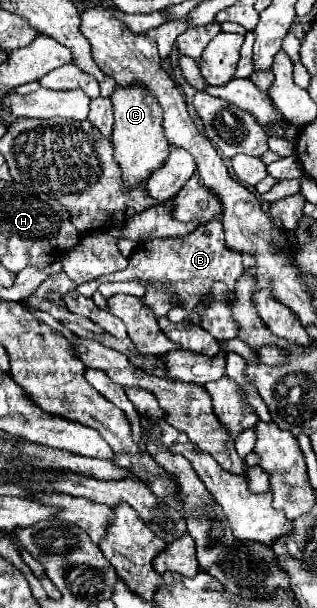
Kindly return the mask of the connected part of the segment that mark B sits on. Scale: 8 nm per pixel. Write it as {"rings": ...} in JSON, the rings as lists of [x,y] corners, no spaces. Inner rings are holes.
{"rings":[[[211,220],[211,224],[203,224],[203,228],[191,232],[189,236],[183,238],[155,238],[149,240],[133,250],[129,256],[129,264],[123,272],[113,272],[107,276],[101,276],[99,280],[87,282],[77,286],[77,290],[91,298],[93,292],[99,288],[103,282],[125,282],[125,280],[137,280],[137,282],[171,282],[171,290],[183,302],[185,310],[203,314],[203,302],[207,292],[211,290],[211,284],[215,280],[225,280],[229,288],[233,288],[235,280],[243,274],[243,262],[237,252],[231,252],[227,244],[223,244],[223,224],[219,220]]]}

